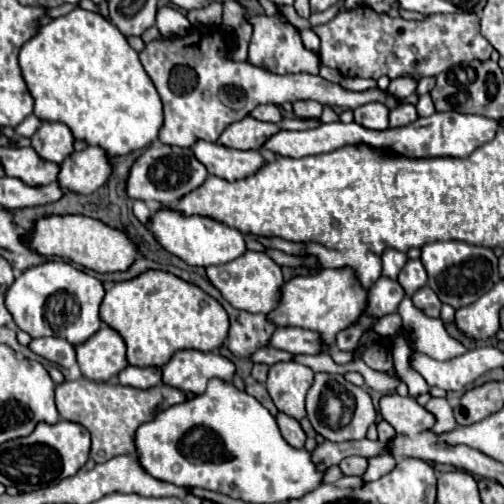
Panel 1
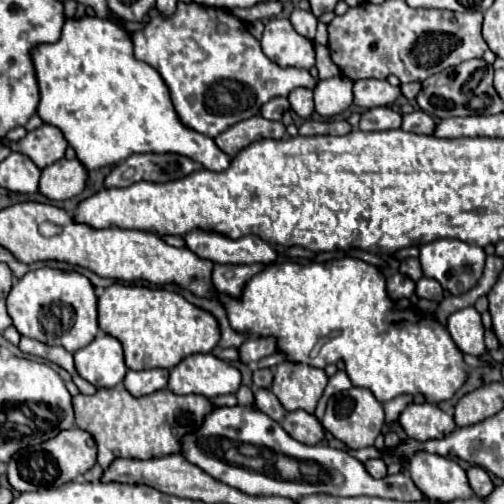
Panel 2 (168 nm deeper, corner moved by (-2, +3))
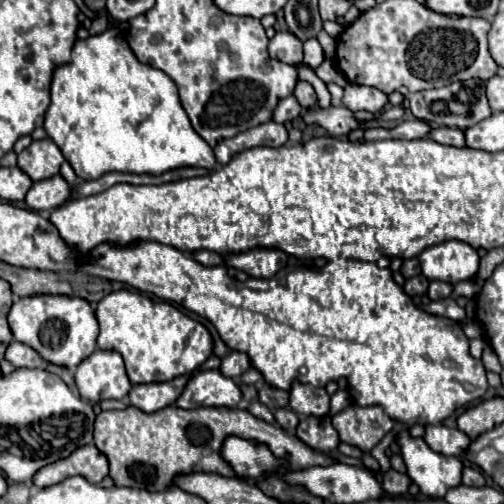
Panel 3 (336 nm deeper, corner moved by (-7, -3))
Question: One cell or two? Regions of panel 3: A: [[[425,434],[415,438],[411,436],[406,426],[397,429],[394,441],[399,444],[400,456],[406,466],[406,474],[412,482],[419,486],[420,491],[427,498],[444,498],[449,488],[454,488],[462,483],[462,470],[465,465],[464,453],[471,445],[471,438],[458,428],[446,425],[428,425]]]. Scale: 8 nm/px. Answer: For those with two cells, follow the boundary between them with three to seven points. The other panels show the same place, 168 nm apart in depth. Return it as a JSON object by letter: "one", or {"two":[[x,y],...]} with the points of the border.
{"A":{"two":[[421,437],[435,451],[463,460]]}}

